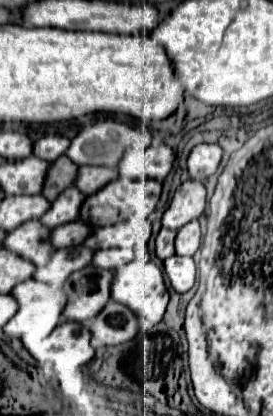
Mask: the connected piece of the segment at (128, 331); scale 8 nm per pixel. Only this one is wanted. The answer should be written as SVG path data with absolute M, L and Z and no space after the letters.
M112 299L90 323L94 345L120 345L132 341L140 331L140 321L134 311Z

